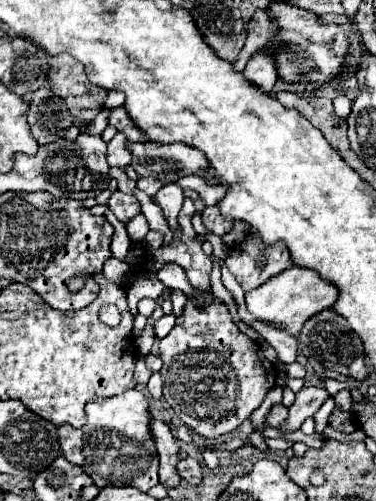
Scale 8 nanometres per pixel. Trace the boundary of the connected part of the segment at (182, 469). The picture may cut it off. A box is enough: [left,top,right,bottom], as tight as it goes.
[176,457,202,485]

